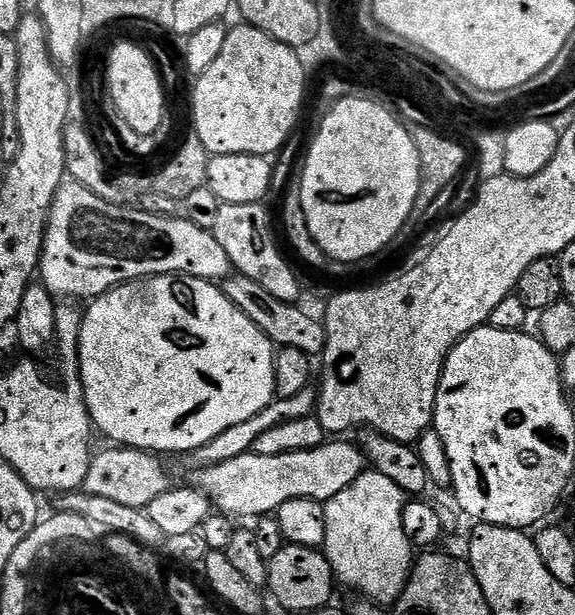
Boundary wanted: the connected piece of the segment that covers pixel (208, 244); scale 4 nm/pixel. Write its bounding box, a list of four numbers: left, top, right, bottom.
[37,179,233,299]

